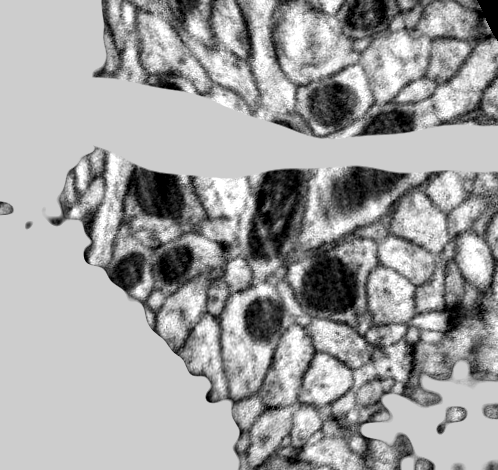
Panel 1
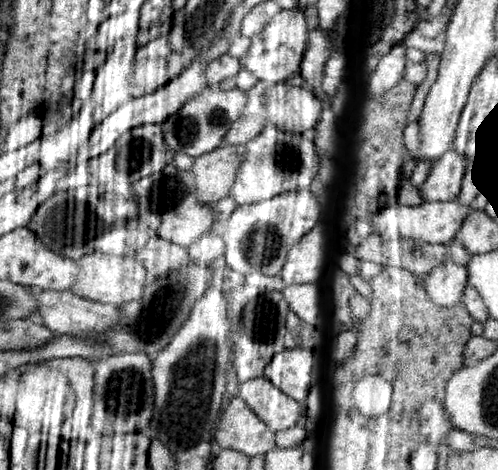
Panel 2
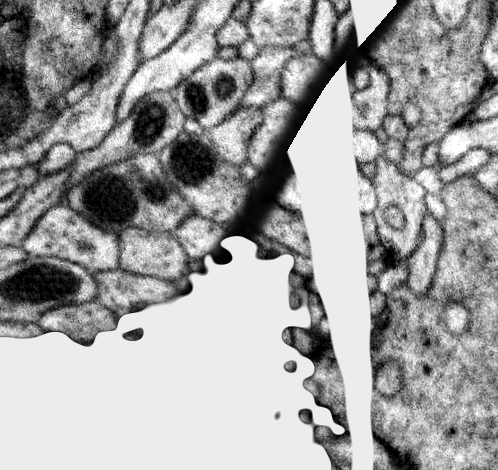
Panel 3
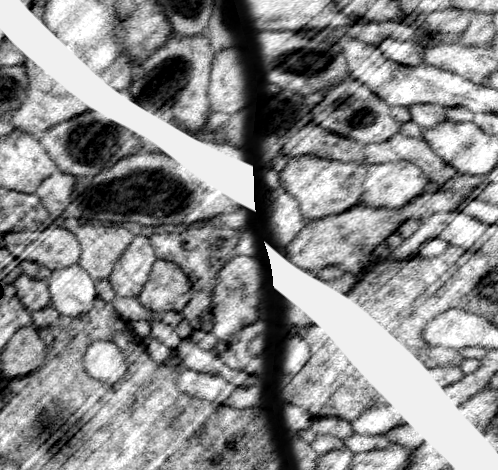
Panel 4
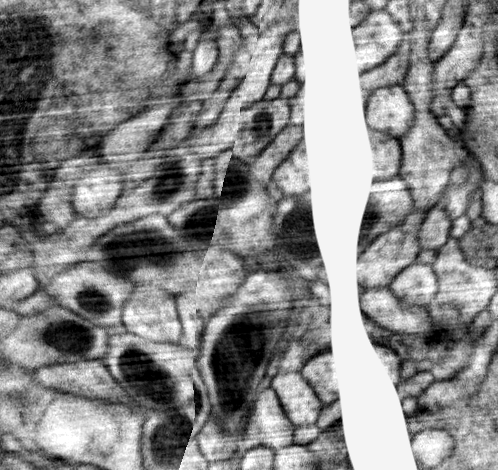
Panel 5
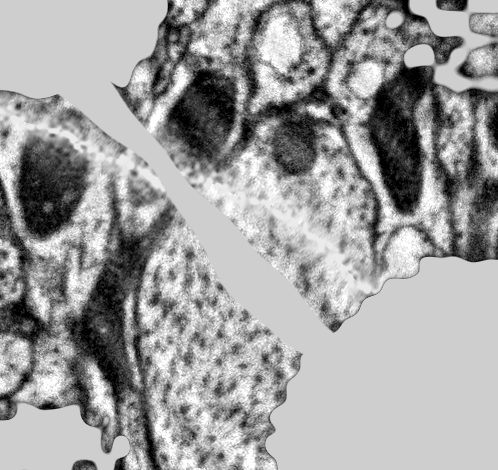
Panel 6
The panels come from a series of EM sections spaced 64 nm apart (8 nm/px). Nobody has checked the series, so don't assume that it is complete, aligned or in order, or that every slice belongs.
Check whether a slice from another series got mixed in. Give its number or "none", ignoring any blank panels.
6

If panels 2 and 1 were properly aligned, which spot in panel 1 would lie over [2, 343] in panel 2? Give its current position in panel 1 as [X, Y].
[240, 19]

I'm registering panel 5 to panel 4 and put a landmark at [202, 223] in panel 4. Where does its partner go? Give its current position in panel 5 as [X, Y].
[284, 316]

